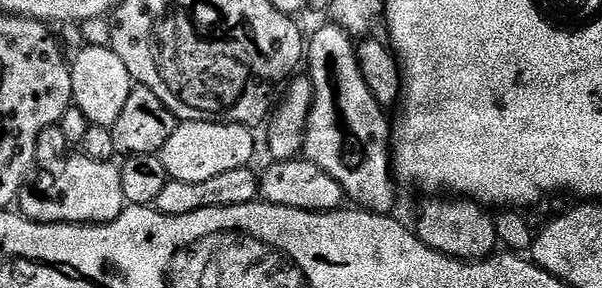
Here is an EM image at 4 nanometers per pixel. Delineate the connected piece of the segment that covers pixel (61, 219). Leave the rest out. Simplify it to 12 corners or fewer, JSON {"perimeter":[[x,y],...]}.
{"perimeter":[[74,155],[19,190],[35,223],[112,223],[119,167]]}

